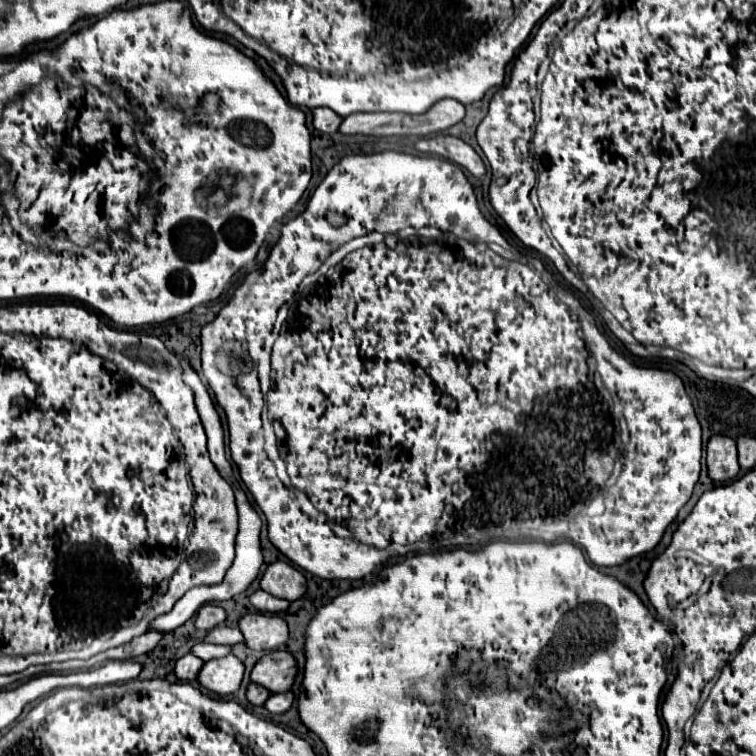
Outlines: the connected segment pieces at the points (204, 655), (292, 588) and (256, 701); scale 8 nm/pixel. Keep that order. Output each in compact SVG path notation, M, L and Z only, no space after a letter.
M196 643L196 645L190 649L190 653L196 655L198 659L202 659L202 661L210 661L210 659L228 655L228 653L230 653L230 647L224 647L224 645L210 645L210 643Z
M274 561L266 567L260 579L260 587L274 597L296 601L306 591L306 579L294 565L286 561Z
M250 683L248 689L246 689L246 697L248 697L248 701L250 701L252 705L260 707L260 705L264 705L264 701L270 697L270 693L268 693L264 687L260 687L260 685L256 685L256 683Z

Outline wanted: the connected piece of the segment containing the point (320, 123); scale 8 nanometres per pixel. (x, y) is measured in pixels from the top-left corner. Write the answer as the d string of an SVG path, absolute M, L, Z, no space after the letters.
M318 107L318 109L312 109L314 113L314 127L322 133L336 133L340 123L342 123L342 117L336 115L334 111L326 109L326 107Z

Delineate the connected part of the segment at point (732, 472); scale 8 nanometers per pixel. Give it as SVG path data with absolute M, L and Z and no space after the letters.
M714 435L706 445L706 465L712 481L716 483L732 481L740 471L736 457L736 443L730 437Z

